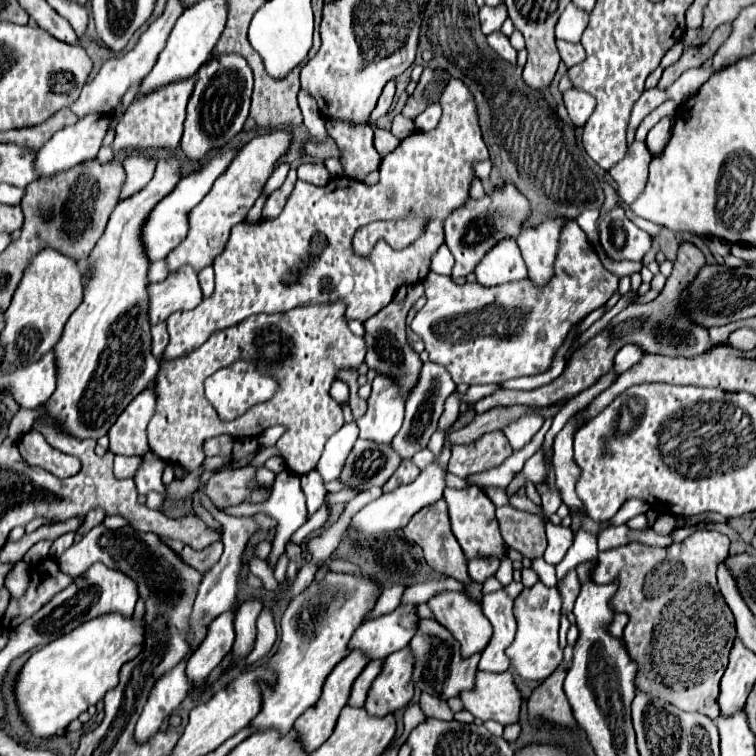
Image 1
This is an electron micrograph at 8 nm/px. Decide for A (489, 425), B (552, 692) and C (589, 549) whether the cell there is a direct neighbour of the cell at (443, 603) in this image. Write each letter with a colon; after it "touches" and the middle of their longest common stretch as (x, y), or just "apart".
A: apart
B: apart
C: apart

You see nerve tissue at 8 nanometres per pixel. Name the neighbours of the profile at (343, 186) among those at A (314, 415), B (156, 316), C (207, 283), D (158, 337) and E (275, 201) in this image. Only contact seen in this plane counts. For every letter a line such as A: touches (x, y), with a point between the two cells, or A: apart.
A: touches (245, 319)
B: touches (185, 310)
C: touches (214, 283)
D: touches (168, 339)
E: touches (284, 207)

